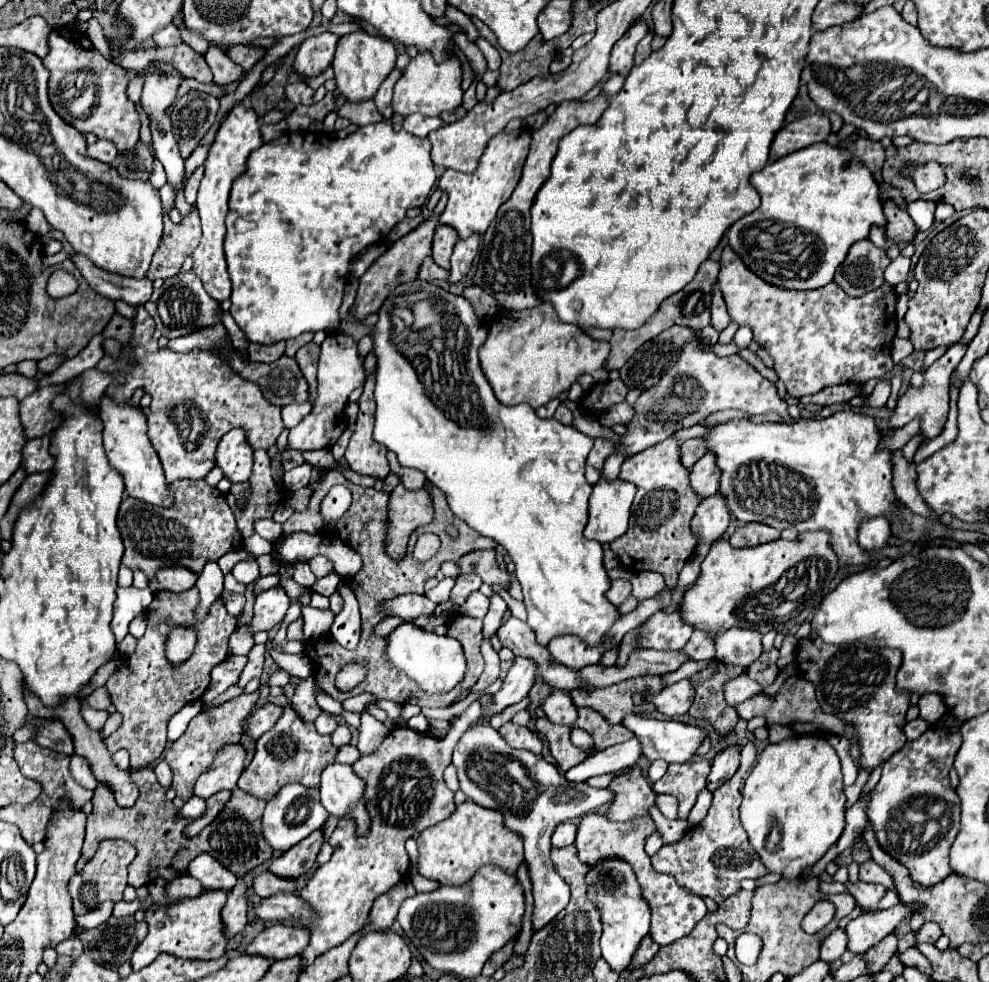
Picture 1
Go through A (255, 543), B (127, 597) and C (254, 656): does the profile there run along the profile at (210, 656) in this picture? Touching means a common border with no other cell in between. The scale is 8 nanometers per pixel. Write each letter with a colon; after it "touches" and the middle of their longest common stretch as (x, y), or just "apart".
A: apart
B: touches (150, 602)
C: apart

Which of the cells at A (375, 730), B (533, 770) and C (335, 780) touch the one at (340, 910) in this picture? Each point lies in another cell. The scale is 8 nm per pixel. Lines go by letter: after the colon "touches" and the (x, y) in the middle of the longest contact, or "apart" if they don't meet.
A: touches (377, 747)
B: touches (458, 740)
C: touches (364, 806)

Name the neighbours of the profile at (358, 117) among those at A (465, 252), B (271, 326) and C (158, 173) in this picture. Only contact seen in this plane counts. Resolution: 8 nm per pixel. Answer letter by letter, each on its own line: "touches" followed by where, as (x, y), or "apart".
A: apart
B: touches (371, 123)
C: apart

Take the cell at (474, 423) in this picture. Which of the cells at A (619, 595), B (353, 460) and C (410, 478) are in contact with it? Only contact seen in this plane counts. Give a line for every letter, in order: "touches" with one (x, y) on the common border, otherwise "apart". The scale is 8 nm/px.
A: touches (607, 597)
B: touches (374, 416)
C: touches (409, 466)

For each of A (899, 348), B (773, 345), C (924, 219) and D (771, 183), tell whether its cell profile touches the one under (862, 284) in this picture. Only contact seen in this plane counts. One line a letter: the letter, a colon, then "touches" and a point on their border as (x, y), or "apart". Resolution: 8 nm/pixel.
A: apart
B: touches (855, 296)
C: apart
D: touches (846, 255)

